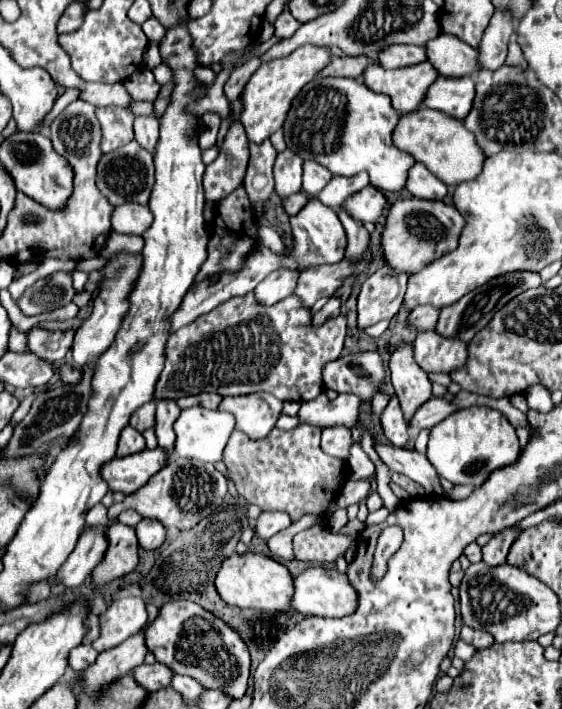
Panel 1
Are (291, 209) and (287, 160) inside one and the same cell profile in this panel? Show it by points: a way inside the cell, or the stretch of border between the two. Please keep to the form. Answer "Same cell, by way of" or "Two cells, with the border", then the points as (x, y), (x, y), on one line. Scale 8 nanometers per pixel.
Two cells, with the border (282, 198), (288, 198), (290, 195), (301, 193)

